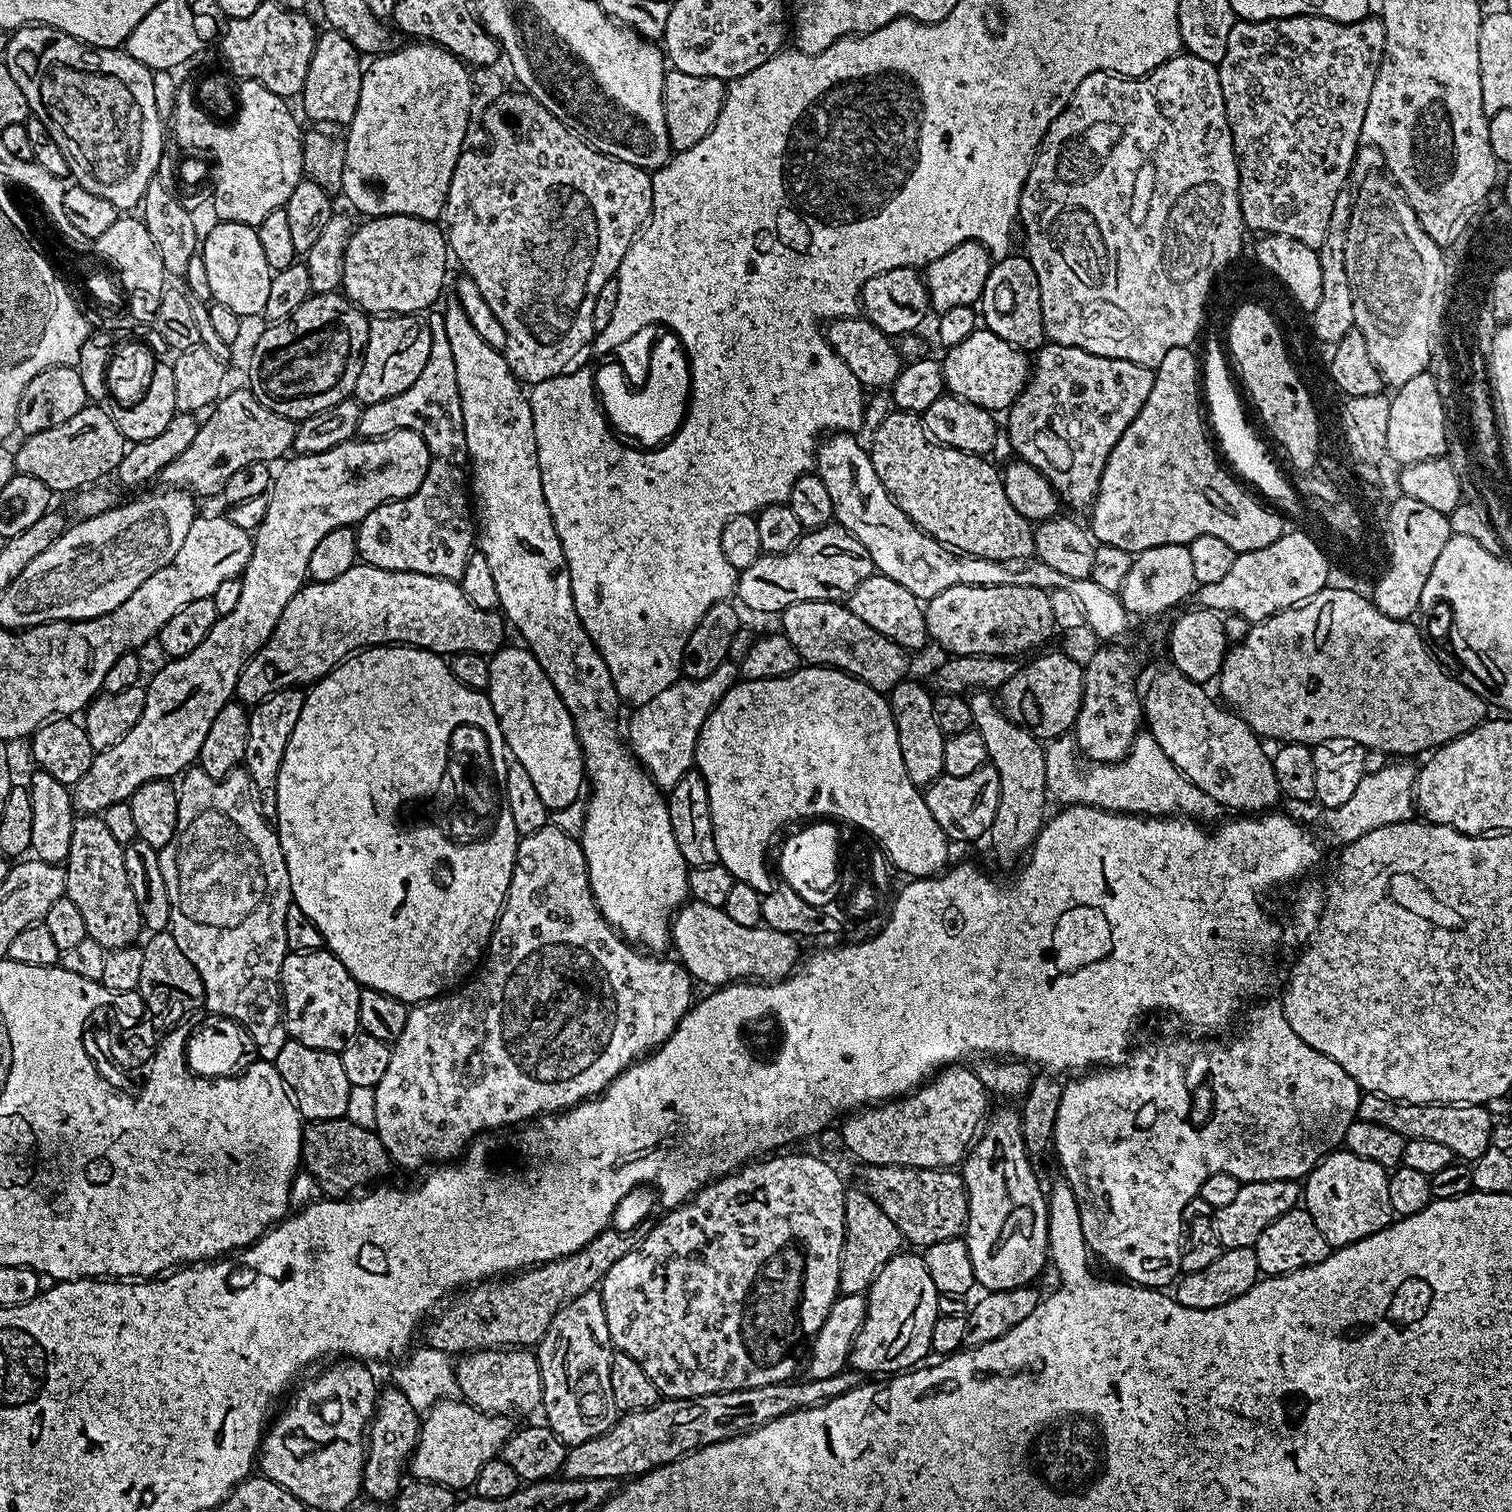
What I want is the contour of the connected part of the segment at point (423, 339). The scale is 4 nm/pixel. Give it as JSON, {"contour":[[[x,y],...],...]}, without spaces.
{"contour":[[[380,314],[368,325],[368,341],[364,347],[362,366],[354,393],[361,405],[377,404],[386,398],[410,390],[430,358],[430,330],[416,314]]]}

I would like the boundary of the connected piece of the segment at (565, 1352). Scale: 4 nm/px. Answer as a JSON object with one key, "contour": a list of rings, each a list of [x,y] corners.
{"contour":[[[599,1291],[574,1298],[558,1314],[535,1349],[540,1363],[544,1399],[542,1413],[546,1426],[566,1446],[590,1442],[615,1424],[618,1413],[610,1394],[610,1362],[613,1354],[606,1310]]]}

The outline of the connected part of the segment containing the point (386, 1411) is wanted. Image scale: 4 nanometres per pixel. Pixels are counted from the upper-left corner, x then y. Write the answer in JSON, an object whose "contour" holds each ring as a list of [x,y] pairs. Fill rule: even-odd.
{"contour":[[[399,1386],[391,1387],[379,1393],[376,1411],[372,1413],[372,1422],[366,1433],[362,1489],[365,1497],[369,1496],[370,1499],[377,1500],[380,1504],[386,1503],[385,1505],[395,1501],[405,1483],[406,1469],[409,1467],[412,1452],[416,1449],[422,1423],[421,1413],[414,1406],[410,1406],[410,1398],[402,1394]]]}

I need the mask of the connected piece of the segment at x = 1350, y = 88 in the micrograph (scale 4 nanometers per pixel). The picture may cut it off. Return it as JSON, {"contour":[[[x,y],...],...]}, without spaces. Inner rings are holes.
{"contour":[[[1287,16],[1281,20],[1242,20],[1237,19],[1230,30],[1230,42],[1226,42],[1226,58],[1218,65],[1222,98],[1228,115],[1230,134],[1234,142],[1234,154],[1238,162],[1240,175],[1240,205],[1244,227],[1249,233],[1285,236],[1302,242],[1307,248],[1320,249],[1326,242],[1330,230],[1330,214],[1334,206],[1341,203],[1340,191],[1352,172],[1352,163],[1356,160],[1356,148],[1361,147],[1360,131],[1366,118],[1366,106],[1370,106],[1370,92],[1374,90],[1376,75],[1380,72],[1380,63],[1384,61],[1384,43],[1386,30],[1383,19],[1365,18],[1353,24],[1339,24],[1325,16]]]}

